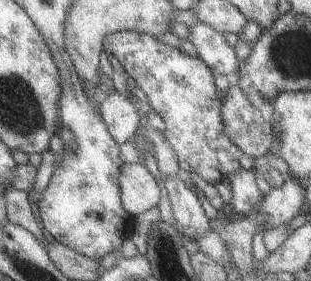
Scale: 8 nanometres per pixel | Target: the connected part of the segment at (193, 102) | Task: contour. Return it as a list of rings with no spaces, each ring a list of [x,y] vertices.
[[[134,31],[107,34],[102,46],[107,54],[113,53],[117,57],[125,68],[127,76],[133,77],[136,86],[147,95],[147,103],[150,105],[150,109],[163,119],[165,129],[161,133],[169,147],[176,153],[181,169],[185,169],[197,179],[203,179],[213,186],[224,179],[228,179],[233,172],[253,169],[254,158],[244,154],[224,134],[220,106],[222,101],[215,87],[215,75],[201,58],[185,55],[177,48],[164,44],[159,37]]]

